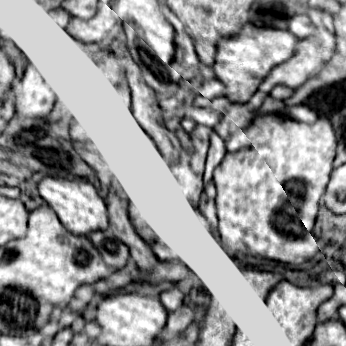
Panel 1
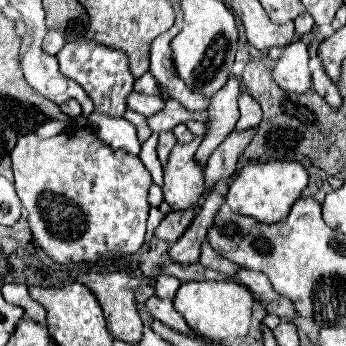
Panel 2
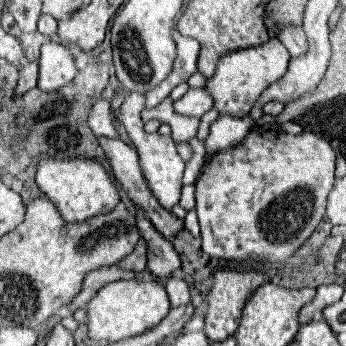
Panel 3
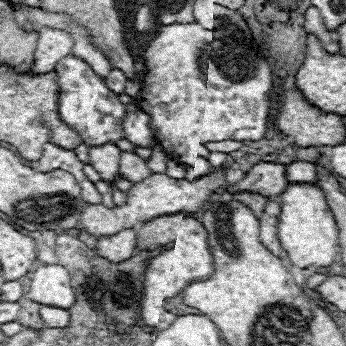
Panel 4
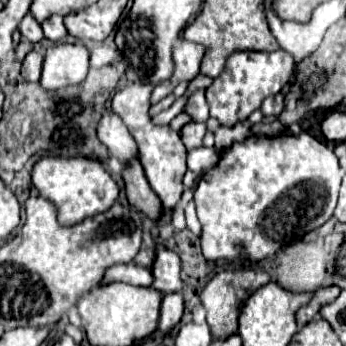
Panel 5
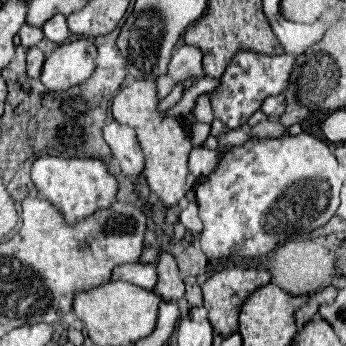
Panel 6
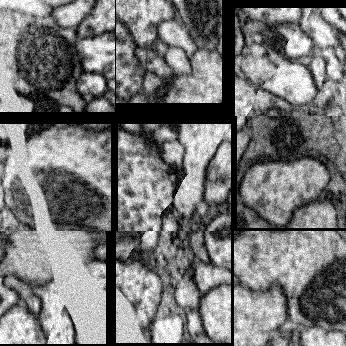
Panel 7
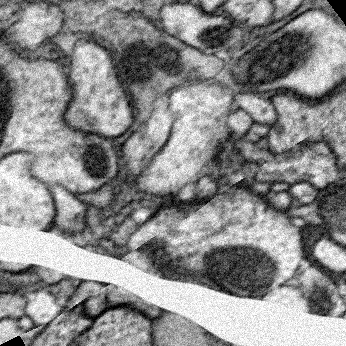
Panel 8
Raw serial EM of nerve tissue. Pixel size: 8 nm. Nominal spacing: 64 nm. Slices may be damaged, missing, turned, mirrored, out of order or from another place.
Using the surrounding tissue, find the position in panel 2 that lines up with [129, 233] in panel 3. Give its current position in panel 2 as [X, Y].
[216, 233]

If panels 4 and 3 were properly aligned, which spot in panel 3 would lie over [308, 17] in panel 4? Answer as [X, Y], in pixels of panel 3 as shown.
[330, 288]

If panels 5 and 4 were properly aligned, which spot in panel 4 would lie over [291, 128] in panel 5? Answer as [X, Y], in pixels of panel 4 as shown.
[141, 64]

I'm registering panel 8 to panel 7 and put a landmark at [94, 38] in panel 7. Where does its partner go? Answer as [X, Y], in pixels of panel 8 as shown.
[338, 168]

